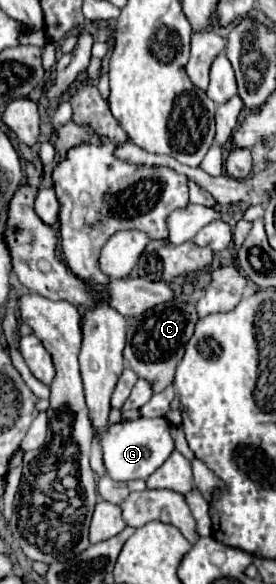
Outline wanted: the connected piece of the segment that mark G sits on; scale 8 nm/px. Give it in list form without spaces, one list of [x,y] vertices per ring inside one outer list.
[[[140,417],[136,421],[120,421],[116,425],[110,425],[106,437],[102,439],[102,451],[104,451],[106,471],[114,481],[148,479],[174,451],[170,423],[166,421],[166,417],[156,417],[156,419]]]

